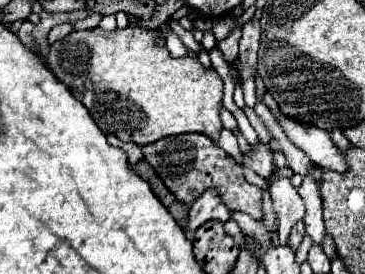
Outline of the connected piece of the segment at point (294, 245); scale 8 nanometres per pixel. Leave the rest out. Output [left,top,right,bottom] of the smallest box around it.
[288,221,306,251]

